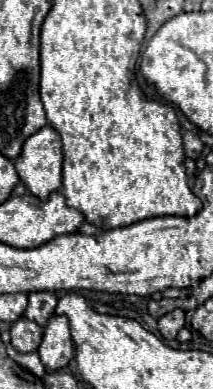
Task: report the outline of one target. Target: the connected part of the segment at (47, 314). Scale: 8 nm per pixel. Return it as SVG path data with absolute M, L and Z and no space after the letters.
M48 291L30 293L28 297L30 297L30 301L28 301L28 309L26 309L24 315L26 315L30 321L36 321L40 327L44 327L46 321L54 315L58 297L56 297L54 293L48 293Z

